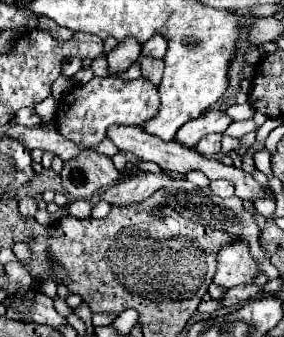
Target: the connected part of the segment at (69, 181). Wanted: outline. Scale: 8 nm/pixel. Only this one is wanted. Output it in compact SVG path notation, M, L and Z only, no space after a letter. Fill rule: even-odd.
M86 149L64 163L60 177L64 191L70 197L90 199L100 189L114 185L120 179L120 171L114 167L110 157L94 149Z

